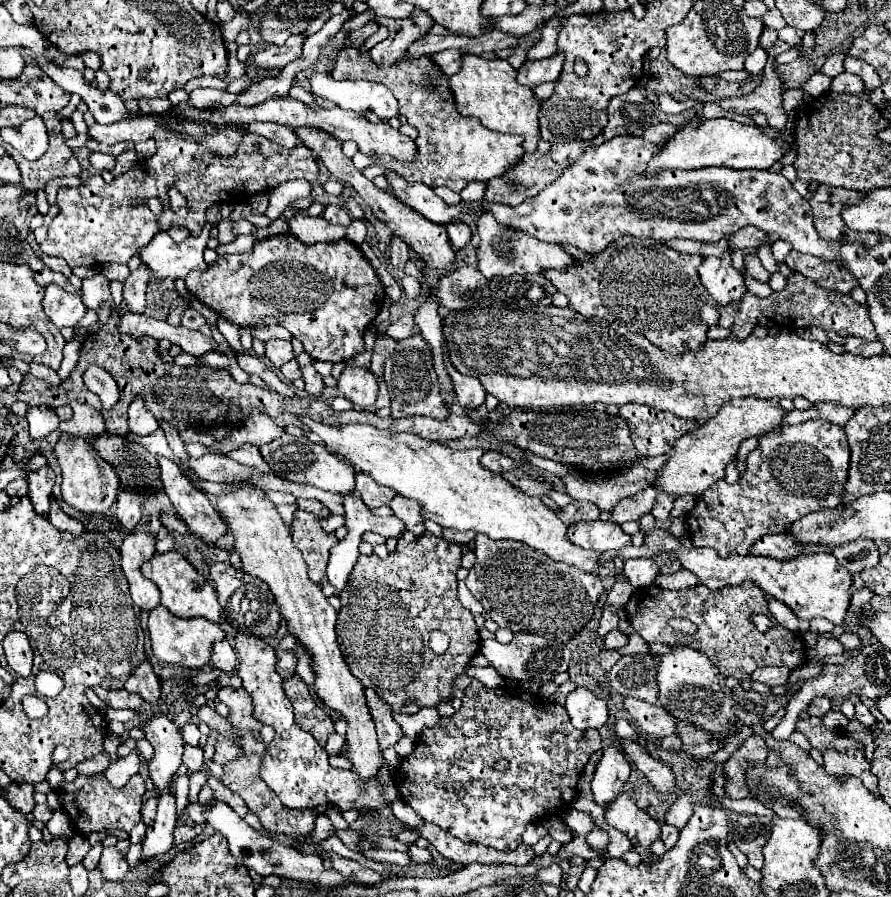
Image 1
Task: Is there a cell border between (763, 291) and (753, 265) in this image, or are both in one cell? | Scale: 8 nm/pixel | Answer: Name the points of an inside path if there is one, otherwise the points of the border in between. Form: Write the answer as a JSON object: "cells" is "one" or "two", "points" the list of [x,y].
{"cells":"two","points":[[745,267],[746,269],[748,269],[748,274],[750,277],[756,278],[757,280],[763,281],[764,283],[769,283]]}

